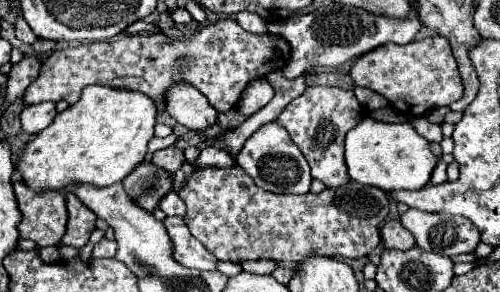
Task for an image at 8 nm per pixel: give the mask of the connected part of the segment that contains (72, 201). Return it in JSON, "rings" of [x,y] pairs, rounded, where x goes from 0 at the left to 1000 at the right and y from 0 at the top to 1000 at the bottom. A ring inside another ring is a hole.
{"rings":[[[134,661],[134,723],[138,723],[138,757],[122,832],[158,853],[178,825],[178,805],[190,784],[194,736],[186,736],[186,723],[178,723],[178,709],[170,709],[146,661]]]}

